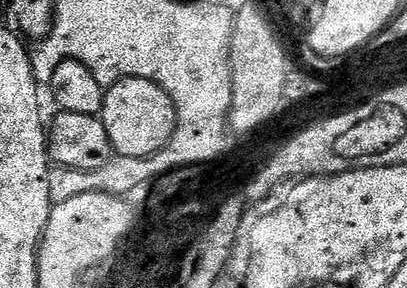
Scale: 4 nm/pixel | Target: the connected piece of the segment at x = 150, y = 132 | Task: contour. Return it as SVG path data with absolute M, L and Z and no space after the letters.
M126 77L105 91L100 117L118 156L148 158L164 149L177 126L177 112L172 97L152 80Z

